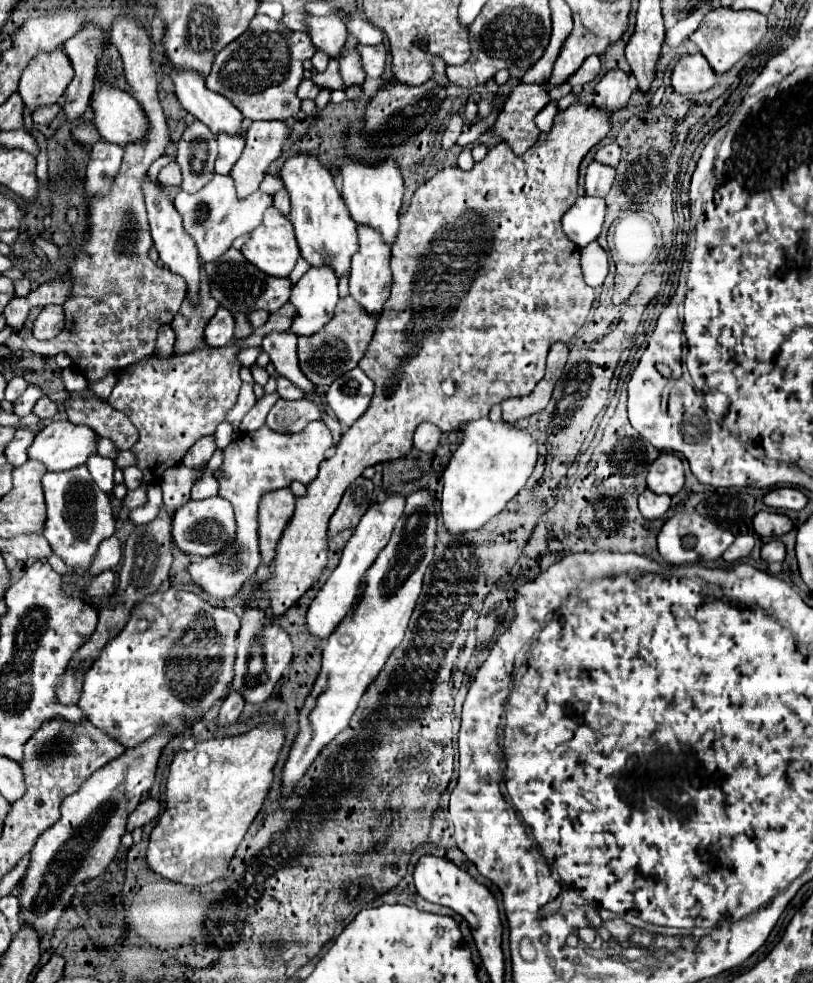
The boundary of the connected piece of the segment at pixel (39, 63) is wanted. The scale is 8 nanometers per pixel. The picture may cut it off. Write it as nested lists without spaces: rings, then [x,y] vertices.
[[[63,48],[51,54],[37,54],[21,74],[19,94],[23,102],[33,110],[41,104],[55,104],[69,82],[73,80],[73,68]]]

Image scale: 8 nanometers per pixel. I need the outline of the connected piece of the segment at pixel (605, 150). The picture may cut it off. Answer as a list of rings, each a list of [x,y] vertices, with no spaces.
[[[615,142],[601,146],[601,148],[597,150],[597,154],[595,154],[595,160],[599,160],[601,164],[607,164],[607,166],[611,166],[611,168],[617,168],[619,158],[621,158],[621,148],[619,148]]]

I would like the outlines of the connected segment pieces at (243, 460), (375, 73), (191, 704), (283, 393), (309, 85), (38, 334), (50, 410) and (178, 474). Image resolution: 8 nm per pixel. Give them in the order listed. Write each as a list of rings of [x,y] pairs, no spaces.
[[[309,422],[309,426],[299,434],[279,434],[267,426],[255,432],[241,432],[235,442],[225,448],[225,460],[221,464],[219,496],[227,498],[235,508],[237,538],[231,546],[219,554],[193,562],[189,574],[195,584],[199,584],[213,598],[231,598],[237,592],[253,584],[255,570],[259,566],[259,542],[257,542],[257,506],[265,492],[289,486],[293,480],[309,484],[319,470],[319,464],[327,458],[333,446],[331,432],[323,422]]]
[[[359,44],[357,52],[359,52],[359,60],[361,60],[365,74],[369,78],[379,78],[383,74],[383,68],[385,68],[385,54],[387,54],[385,46],[383,44],[377,44],[377,46]]]
[[[175,586],[157,590],[133,608],[127,626],[101,650],[85,674],[85,686],[77,706],[97,728],[109,732],[125,748],[141,744],[161,724],[173,724],[179,732],[181,726],[187,730],[187,718],[201,718],[219,698],[227,696],[233,682],[237,630],[239,618],[235,612],[217,608],[197,594]]]
[[[279,376],[277,378],[277,394],[283,398],[283,400],[301,400],[305,394],[295,386],[291,384],[287,378]]]
[[[303,80],[303,82],[299,84],[299,88],[297,88],[297,96],[299,96],[301,100],[303,100],[303,98],[315,100],[319,92],[321,92],[321,88],[319,88],[313,80]]]
[[[47,306],[41,310],[41,314],[37,316],[31,332],[37,340],[49,340],[55,338],[65,326],[65,314],[61,306]]]
[[[43,396],[43,398],[35,404],[33,412],[35,412],[37,416],[41,416],[41,418],[53,418],[53,416],[57,414],[57,404],[55,404],[51,398]]]
[[[177,464],[163,472],[161,488],[163,502],[172,508],[173,513],[190,499],[190,492],[195,482],[195,468]]]

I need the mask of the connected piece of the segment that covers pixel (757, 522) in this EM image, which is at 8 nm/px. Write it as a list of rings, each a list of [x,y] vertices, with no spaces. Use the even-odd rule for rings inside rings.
[[[757,512],[753,516],[753,528],[763,538],[781,538],[793,528],[793,522],[779,512]]]

